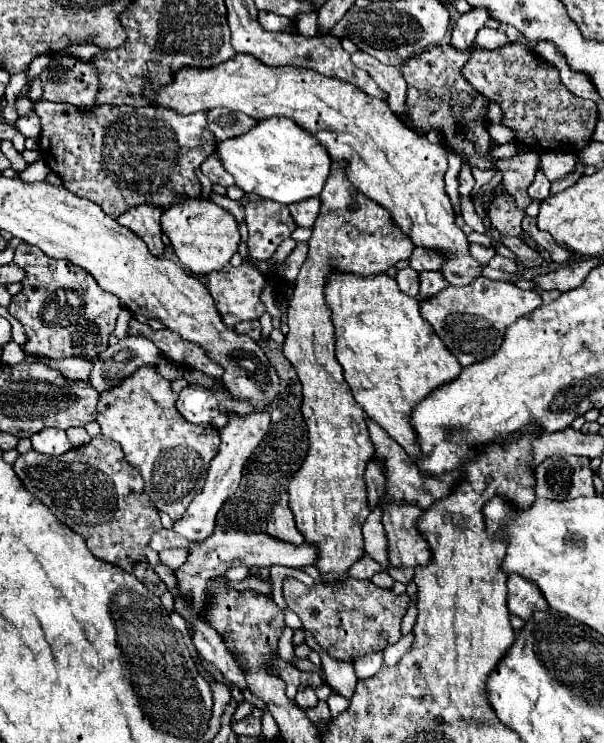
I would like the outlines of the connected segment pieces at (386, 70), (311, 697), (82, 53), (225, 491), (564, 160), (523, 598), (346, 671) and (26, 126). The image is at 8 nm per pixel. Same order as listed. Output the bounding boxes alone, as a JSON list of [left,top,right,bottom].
[[352,50,406,116],[296,688,318,710],[58,44,102,60],[174,412,270,542],[540,152,576,182],[508,574,548,620],[304,630,356,698],[16,111,40,138]]

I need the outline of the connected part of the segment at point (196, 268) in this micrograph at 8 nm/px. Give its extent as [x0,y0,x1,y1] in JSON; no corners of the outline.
[162,196,240,274]

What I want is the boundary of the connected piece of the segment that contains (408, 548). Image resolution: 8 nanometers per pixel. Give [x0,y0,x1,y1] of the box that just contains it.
[382,502,432,568]

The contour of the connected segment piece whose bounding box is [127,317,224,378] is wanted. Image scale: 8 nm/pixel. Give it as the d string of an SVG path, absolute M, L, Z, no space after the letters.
M132 317L127 336L136 335L150 338L166 358L178 362L180 366L202 370L214 378L220 378L224 372L220 364L208 360L208 352L204 352L202 348L198 348L198 344L192 344L190 340L180 340L172 330L152 330L149 325L141 324Z

